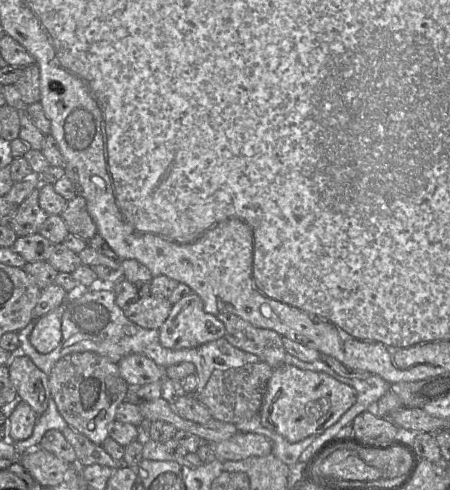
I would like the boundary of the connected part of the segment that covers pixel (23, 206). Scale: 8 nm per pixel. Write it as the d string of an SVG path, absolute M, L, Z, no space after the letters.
M35 189L19 205L9 226L18 237L31 235L39 231L48 216L49 215L39 206L39 190Z

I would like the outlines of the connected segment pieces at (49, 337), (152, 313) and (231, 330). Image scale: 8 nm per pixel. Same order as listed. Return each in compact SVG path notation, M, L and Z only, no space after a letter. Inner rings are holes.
M64 304L35 320L30 343L41 354L53 351L61 342L61 323Z
M150 295L122 310L130 321L140 327L159 330L169 316L172 306L168 298Z
M233 313L216 316L225 325L225 338L234 347L255 354L273 369L285 364L282 337L274 330L258 328Z

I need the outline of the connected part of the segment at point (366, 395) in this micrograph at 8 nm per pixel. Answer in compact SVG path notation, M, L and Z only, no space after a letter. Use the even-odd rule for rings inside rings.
M324 372L341 383L353 387L357 391L357 401L347 410L342 417L331 427L318 435L314 441L301 453L299 462L315 453L323 444L335 438L337 433L346 425L352 424L359 414L371 410L375 403L390 389L390 384L378 375L371 375L364 380L351 379L334 373Z

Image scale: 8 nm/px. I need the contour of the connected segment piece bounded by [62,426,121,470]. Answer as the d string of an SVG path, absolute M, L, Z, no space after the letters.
M67 426L62 431L62 434L75 450L77 460L84 466L98 464L109 467L112 470L116 470L120 467L121 462L114 460L105 452L102 446L93 443L86 436L75 431L73 428Z

